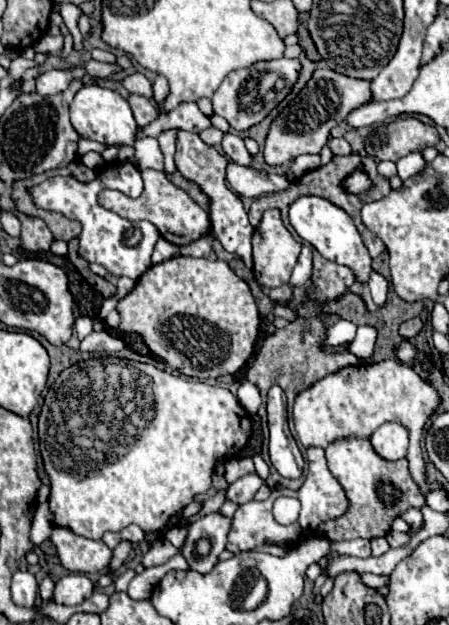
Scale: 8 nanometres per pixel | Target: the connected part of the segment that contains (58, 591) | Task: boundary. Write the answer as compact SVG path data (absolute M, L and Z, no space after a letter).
M67 574L55 584L53 600L57 604L75 606L75 604L81 604L83 600L87 600L91 596L93 588L95 586L87 576L83 576L83 574Z

